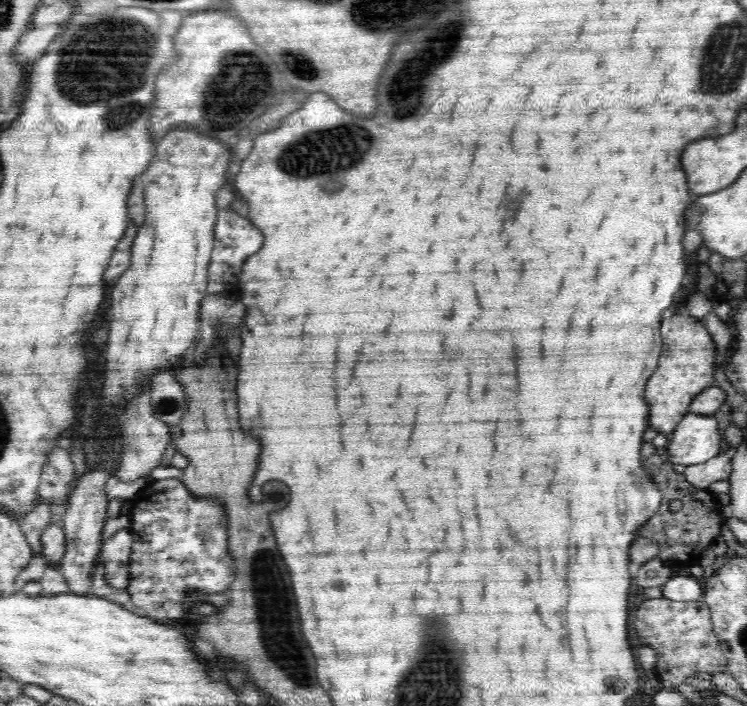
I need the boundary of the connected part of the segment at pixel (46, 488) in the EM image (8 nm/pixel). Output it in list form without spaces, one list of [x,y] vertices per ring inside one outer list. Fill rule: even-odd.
[[[56,450],[44,466],[40,481],[41,500],[52,503],[52,521],[61,524],[63,514],[69,507],[69,482],[74,478],[75,468],[66,450]]]

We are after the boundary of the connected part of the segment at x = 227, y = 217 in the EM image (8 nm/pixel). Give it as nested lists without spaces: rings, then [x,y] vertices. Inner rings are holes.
[[[218,208],[214,234],[213,250],[207,272],[207,295],[222,295],[227,294],[228,286],[238,282],[245,259],[256,250],[260,250],[262,232],[258,232],[245,212],[235,213],[230,208],[228,210]]]

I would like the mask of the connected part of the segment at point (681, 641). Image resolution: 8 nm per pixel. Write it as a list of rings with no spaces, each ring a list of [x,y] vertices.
[[[664,596],[646,599],[636,610],[634,628],[638,639],[656,651],[658,664],[654,671],[669,690],[678,688],[688,678],[698,678],[702,672],[724,674],[728,670],[704,600],[678,602]]]

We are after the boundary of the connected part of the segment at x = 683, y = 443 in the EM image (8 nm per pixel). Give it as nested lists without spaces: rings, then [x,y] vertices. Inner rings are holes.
[[[688,412],[676,424],[672,434],[674,439],[666,450],[672,464],[702,464],[726,448],[714,415]]]

